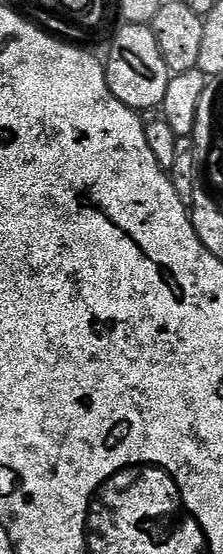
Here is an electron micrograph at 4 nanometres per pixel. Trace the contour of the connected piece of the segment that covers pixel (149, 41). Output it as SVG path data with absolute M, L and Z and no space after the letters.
M125 24L122 27L109 46L109 59L106 57L103 62L109 91L132 110L156 111L164 100L171 77L163 52L159 52L159 44L148 25Z

